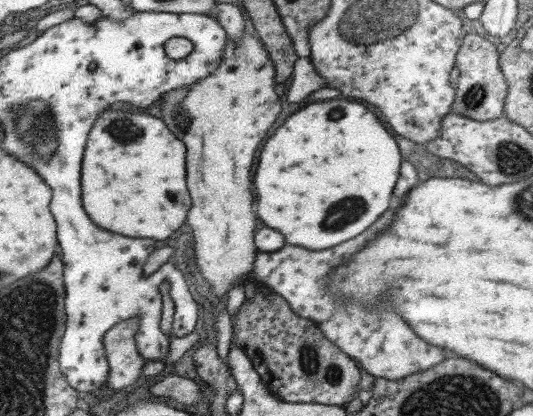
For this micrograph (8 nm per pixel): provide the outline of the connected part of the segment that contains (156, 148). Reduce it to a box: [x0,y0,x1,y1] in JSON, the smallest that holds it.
[84,108,192,239]

